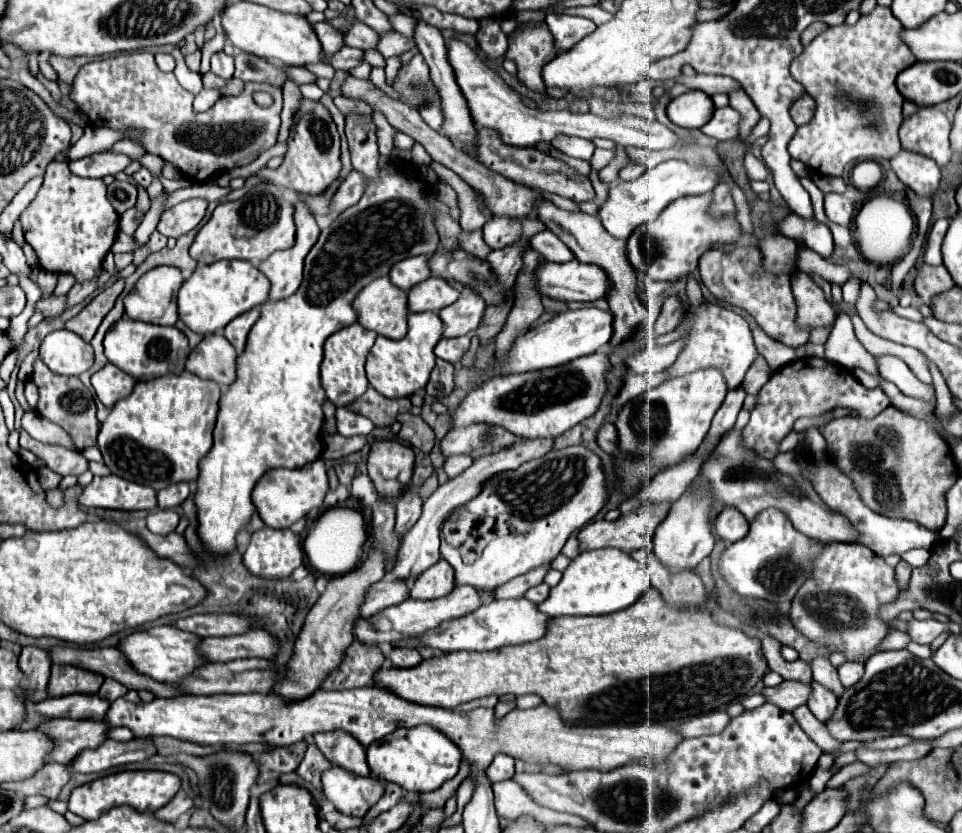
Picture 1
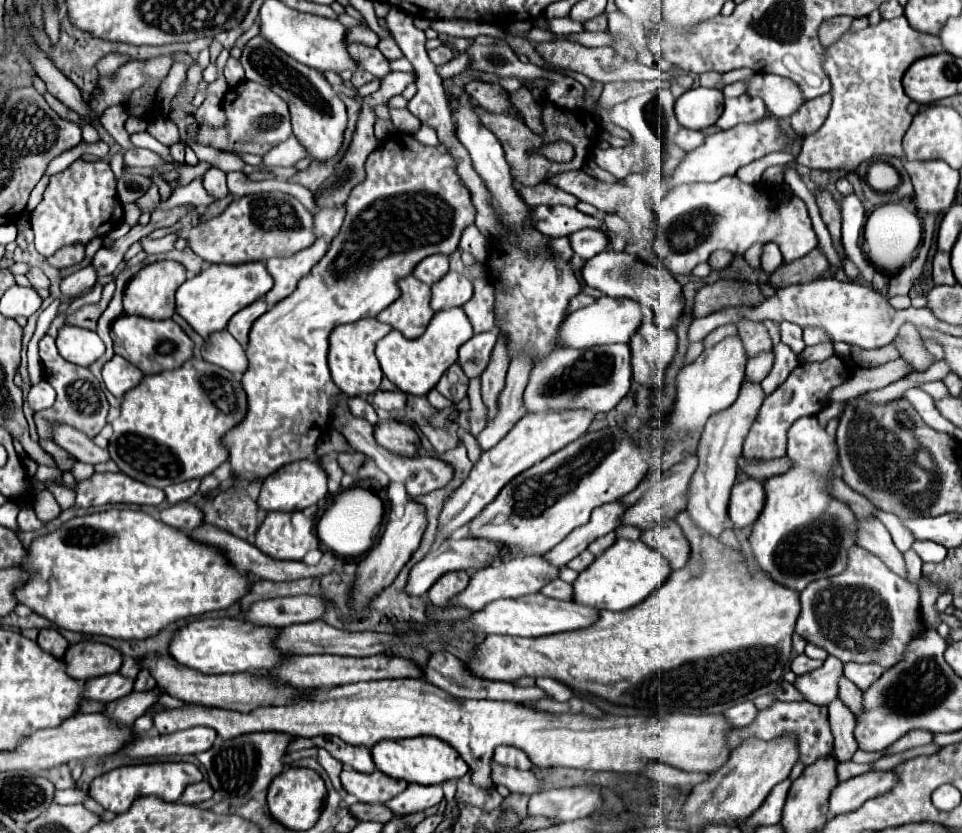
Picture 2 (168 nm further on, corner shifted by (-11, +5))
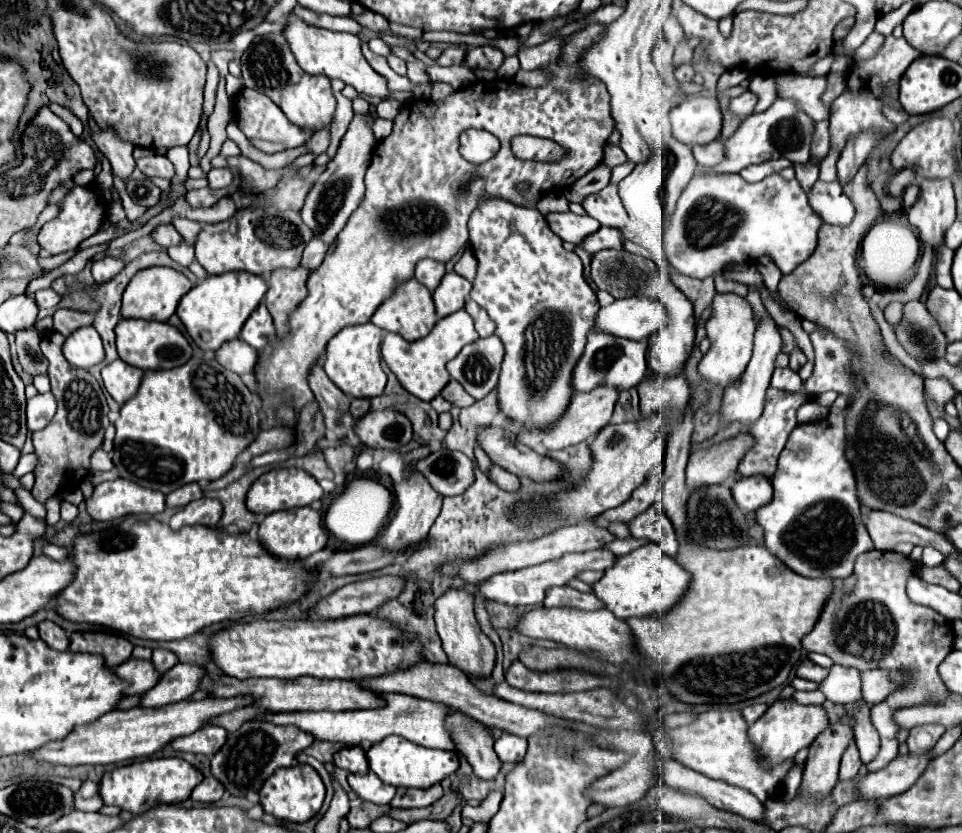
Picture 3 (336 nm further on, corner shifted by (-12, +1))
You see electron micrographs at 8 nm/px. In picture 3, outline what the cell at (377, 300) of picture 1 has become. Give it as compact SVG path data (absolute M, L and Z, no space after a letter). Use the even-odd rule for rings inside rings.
M408 279L402 287L398 287L398 291L388 297L372 317L374 325L384 331L398 333L408 341L426 337L436 321L438 317L434 311L432 293L416 279Z

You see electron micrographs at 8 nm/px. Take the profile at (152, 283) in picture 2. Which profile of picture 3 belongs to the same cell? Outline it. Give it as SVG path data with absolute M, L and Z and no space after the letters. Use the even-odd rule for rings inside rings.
M168 267L142 269L130 279L128 287L122 293L122 317L168 321L168 317L176 311L178 301L190 287L192 287L190 281L176 269L168 269Z

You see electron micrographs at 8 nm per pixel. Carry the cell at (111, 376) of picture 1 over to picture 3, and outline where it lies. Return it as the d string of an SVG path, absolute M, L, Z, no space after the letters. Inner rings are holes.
M116 359L102 369L104 387L118 405L124 405L138 391L142 375L144 375L142 369L132 367L122 359Z

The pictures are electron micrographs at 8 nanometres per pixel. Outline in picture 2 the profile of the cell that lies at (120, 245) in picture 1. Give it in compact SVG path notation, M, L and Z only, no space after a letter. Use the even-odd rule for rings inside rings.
M173 231L161 239L149 239L149 237L143 237L141 239L141 245L145 249L145 253L167 253L171 249L175 249L175 241L179 239L179 233Z

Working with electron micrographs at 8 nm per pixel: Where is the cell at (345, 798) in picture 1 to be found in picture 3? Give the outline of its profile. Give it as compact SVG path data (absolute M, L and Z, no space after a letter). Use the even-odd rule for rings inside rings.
M350 773L348 783L350 783L352 791L362 801L370 801L370 803L376 803L376 805L388 805L396 795L396 787L382 783L372 773L366 773L366 775L352 775Z

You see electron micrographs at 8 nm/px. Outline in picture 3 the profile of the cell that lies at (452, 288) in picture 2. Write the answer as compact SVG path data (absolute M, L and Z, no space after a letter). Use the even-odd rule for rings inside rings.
M446 273L442 283L432 293L438 317L442 319L454 311L464 309L464 303L466 303L466 297L470 295L470 291L472 291L470 281L466 281L458 273Z

